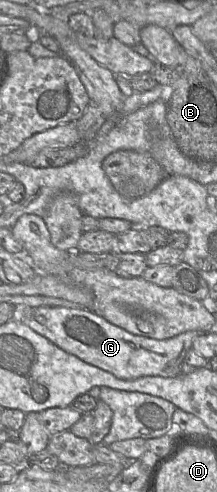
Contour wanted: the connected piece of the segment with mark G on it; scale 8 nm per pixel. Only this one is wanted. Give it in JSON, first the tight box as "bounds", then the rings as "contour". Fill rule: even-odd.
{"bounds":[23,306,200,380],"contour":[[[59,306],[32,308],[30,318],[23,322],[64,351],[125,380],[146,376],[180,375],[184,358],[194,339],[200,334],[197,331],[186,331],[172,338],[156,340],[134,335],[93,311]]]}

